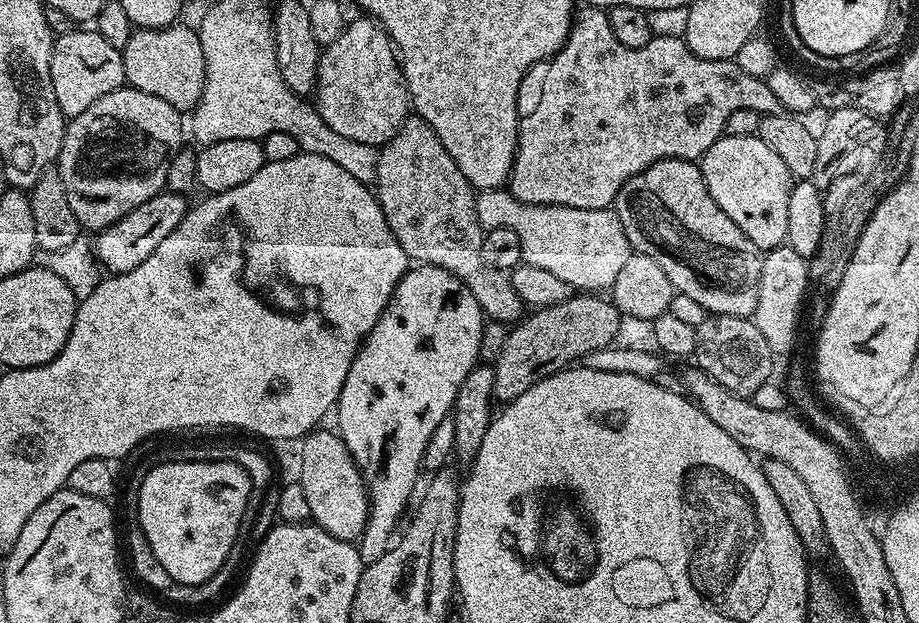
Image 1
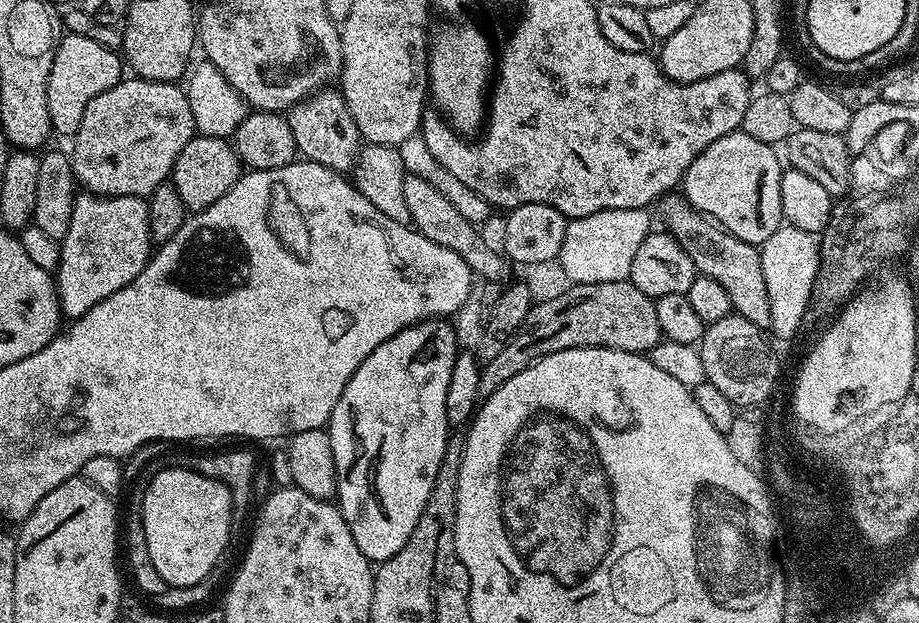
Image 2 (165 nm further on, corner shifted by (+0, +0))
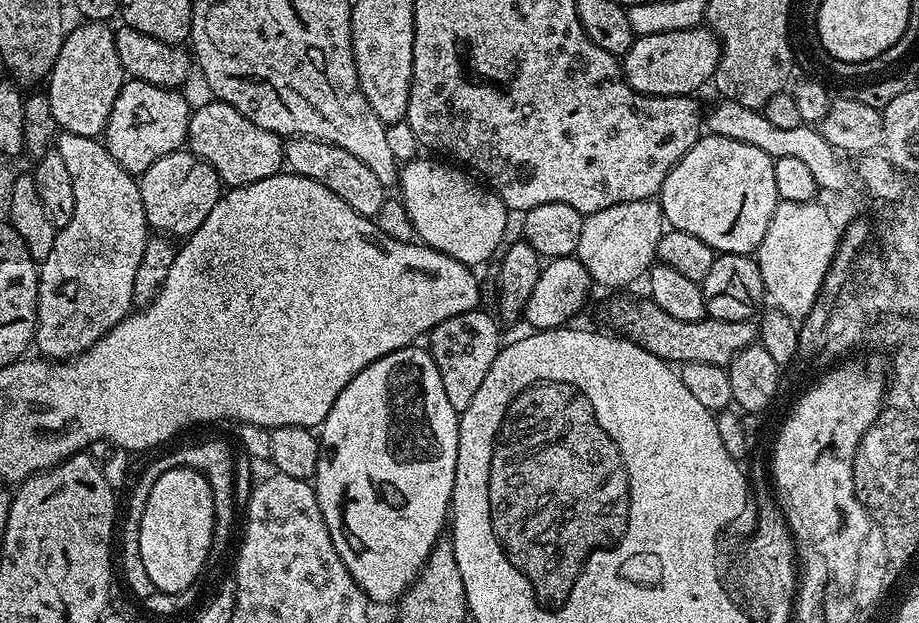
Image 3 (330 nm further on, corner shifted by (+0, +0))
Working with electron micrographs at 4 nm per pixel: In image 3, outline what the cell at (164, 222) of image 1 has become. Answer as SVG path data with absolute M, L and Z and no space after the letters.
M60 132L55 137L54 150L62 154L64 165L70 173L70 182L74 182L74 218L70 218L70 222L57 231L50 254L46 254L46 258L38 264L40 281L34 348L40 351L37 353L41 357L70 360L94 346L94 342L102 339L133 311L134 273L138 271L138 261L142 258L150 229L137 177L127 172L99 139Z

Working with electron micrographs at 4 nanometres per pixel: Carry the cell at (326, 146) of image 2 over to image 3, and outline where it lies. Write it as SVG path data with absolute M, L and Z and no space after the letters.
M292 138L284 146L284 162L287 171L293 176L310 178L326 190L334 190L350 210L358 210L358 214L374 218L378 210L382 210L386 199L386 190L382 182L362 162L362 158L354 158L350 150L342 150L342 146L327 144L321 140L310 140L307 138Z

